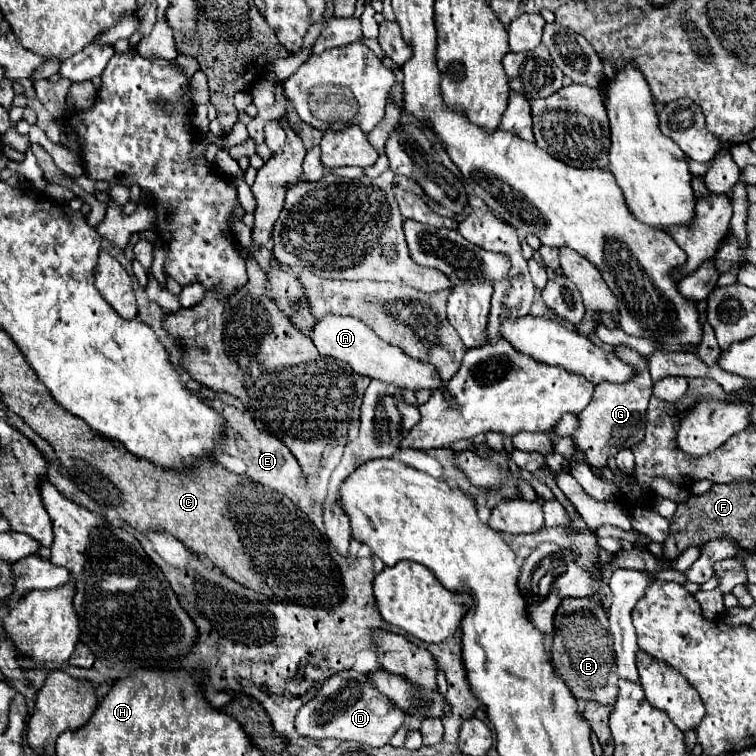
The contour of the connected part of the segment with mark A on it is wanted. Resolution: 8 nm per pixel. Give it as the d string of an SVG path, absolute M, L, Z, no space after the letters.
M329 314L321 320L317 320L317 324L313 328L313 344L317 346L321 356L329 356L339 362L345 362L361 376L389 382L401 390L407 388L411 392L417 392L421 388L427 388L431 392L441 390L445 394L445 398L451 398L451 394L445 388L445 382L439 378L439 374L431 362L409 358L399 346L393 346L393 344L381 340L367 324L363 324L361 320L357 320L353 316Z

